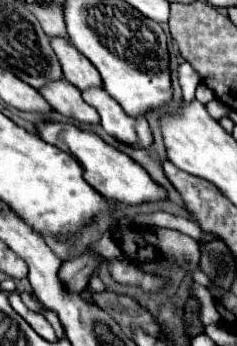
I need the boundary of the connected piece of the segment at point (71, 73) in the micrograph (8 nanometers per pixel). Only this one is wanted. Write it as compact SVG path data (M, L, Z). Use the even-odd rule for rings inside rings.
M54 36L50 38L50 44L62 66L64 80L68 80L80 90L86 90L88 86L102 86L102 80L98 72L94 72L94 66L90 64L90 60L86 60L86 56L82 56L70 42L66 42L60 36L58 38Z

